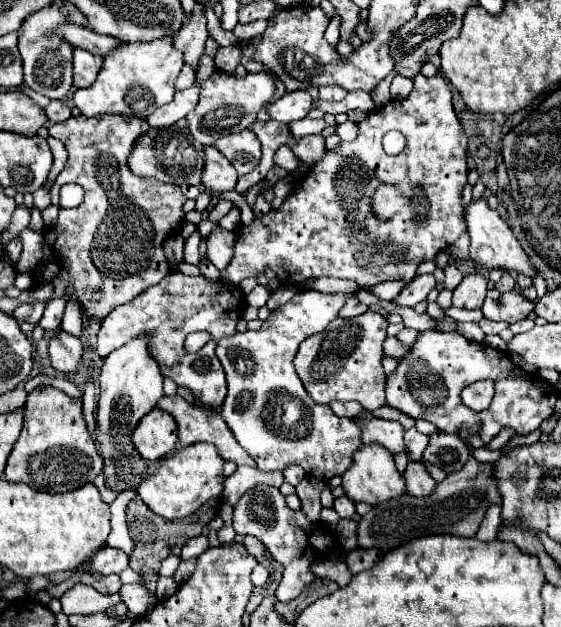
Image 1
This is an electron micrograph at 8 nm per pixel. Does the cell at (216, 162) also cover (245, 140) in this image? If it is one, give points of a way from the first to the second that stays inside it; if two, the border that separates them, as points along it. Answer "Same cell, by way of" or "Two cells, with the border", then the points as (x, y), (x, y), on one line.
Two cells, with the border (214, 146), (230, 161), (239, 176)

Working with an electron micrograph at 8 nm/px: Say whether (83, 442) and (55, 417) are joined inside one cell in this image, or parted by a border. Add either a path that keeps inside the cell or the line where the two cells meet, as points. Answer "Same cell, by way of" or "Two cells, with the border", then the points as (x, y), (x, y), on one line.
Same cell, by way of (63, 434)

